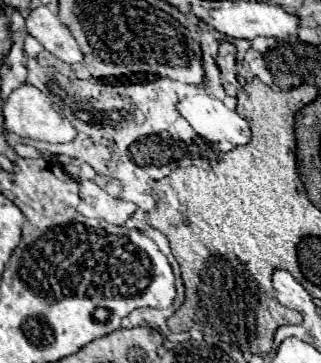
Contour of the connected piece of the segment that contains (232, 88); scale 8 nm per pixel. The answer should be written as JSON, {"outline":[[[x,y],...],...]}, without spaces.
{"outline":[[[222,42],[216,62],[222,70],[222,84],[228,96],[236,96],[238,94],[238,80],[236,80],[236,46],[230,42]]]}

